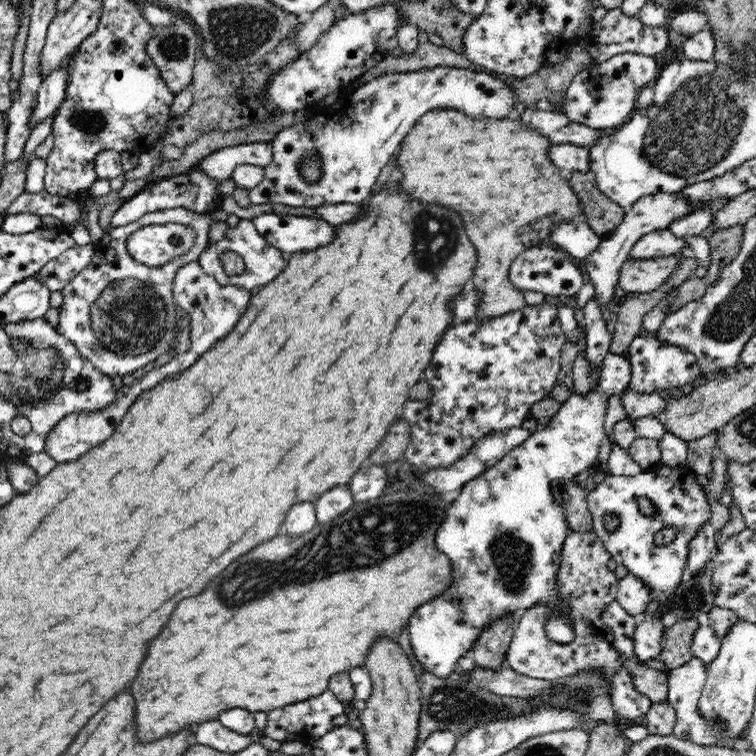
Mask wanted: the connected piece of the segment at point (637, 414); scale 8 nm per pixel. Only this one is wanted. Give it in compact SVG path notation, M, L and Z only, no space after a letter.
M626 388L620 399L629 418L639 419L658 414L666 407L667 396L662 393L636 393Z

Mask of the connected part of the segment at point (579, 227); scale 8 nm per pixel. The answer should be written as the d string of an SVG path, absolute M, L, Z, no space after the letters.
M576 218L554 224L550 228L549 237L559 246L560 251L580 259L594 252L598 248L598 242L602 239L587 222Z

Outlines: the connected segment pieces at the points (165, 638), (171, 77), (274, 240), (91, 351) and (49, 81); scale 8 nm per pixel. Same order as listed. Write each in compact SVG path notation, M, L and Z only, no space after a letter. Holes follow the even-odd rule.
M422 487L421 490L414 488L404 488L394 494L384 494L380 498L354 503L351 510L347 510L342 516L327 522L326 524L317 524L310 532L299 537L290 537L290 535L280 534L274 536L272 540L256 546L252 552L244 554L242 558L234 560L216 580L208 584L208 588L202 590L202 594L182 600L176 610L172 612L172 618L168 620L166 628L158 634L148 644L146 658L140 666L140 672L136 680L130 684L130 692L136 698L136 724L138 724L138 740L140 742L154 742L164 738L166 734L174 734L178 730L208 722L208 720L218 720L218 714L230 708L244 708L250 712L270 712L276 708L284 708L288 704L308 700L313 696L318 696L321 692L328 689L328 680L336 672L346 672L354 666L363 666L365 656L372 646L372 642L380 636L396 638L400 630L407 624L408 618L412 612L428 602L432 596L440 594L444 588L450 584L450 570L452 563L444 553L436 549L434 545L434 534L439 528L440 518L444 514L444 508L448 506L446 501L440 499L440 495L426 493L428 487ZM318 562L326 562L328 570L316 570Z
M183 20L171 27L156 27L155 29L156 34L148 41L148 56L160 69L168 88L176 96L193 82L193 68L202 52L200 38L198 32Z
M284 210L282 213L263 213L254 217L252 220L256 230L262 235L272 246L279 248L286 254L294 254L294 252L314 252L316 248L326 246L334 240L334 226L324 219L317 217L301 217L292 215L289 211Z
M171 208L163 211L149 212L138 220L132 221L121 227L110 228L106 231L103 240L95 246L95 254L88 267L78 275L73 276L68 286L63 289L64 302L60 308L59 327L56 329L60 335L64 335L74 343L79 353L88 359L100 372L109 377L133 374L135 370L155 361L165 352L173 352L178 342L176 336L176 305L174 298L173 282L176 272L184 268L186 264L192 264L200 260L200 256L210 246L209 232L211 226L217 221L212 213L198 214L187 208ZM168 223L191 226L196 231L196 242L192 250L186 256L180 256L170 264L162 268L151 268L139 264L134 258L128 256L125 250L126 238L134 234L136 230L150 225L163 225Z
M62 64L62 68L52 71L46 78L43 78L42 84L37 90L36 106L32 108L30 118L28 118L30 132L32 129L36 129L45 118L54 114L58 106L62 104L66 92L65 64Z

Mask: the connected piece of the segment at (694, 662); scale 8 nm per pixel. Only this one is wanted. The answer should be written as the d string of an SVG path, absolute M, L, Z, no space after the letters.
M692 657L686 664L672 669L667 674L667 700L675 708L677 716L673 733L676 737L688 740L694 744L706 747L722 747L724 746L724 727L723 720L707 720L699 711L699 698L702 694L705 680L707 678L707 667L705 662Z

